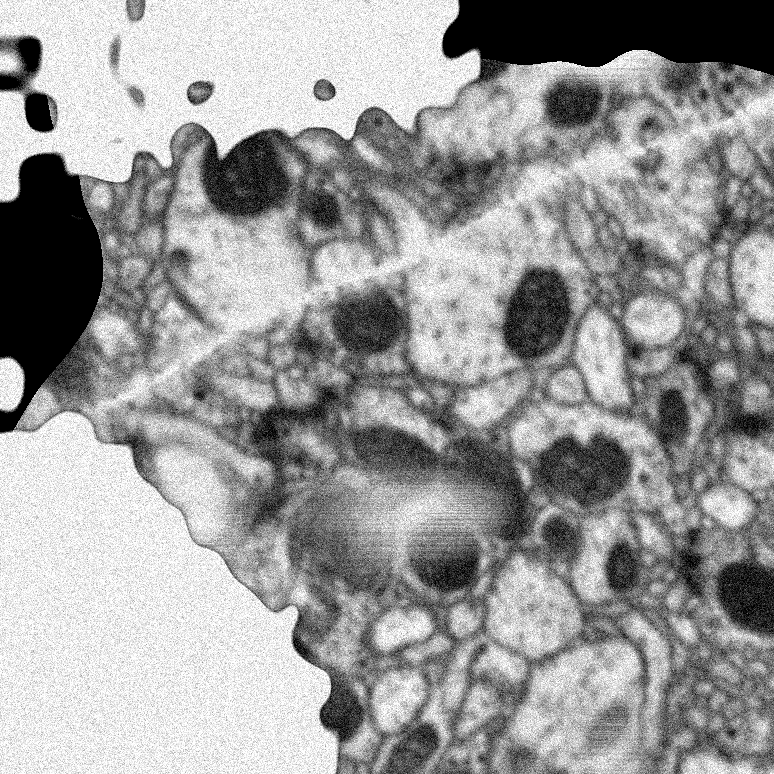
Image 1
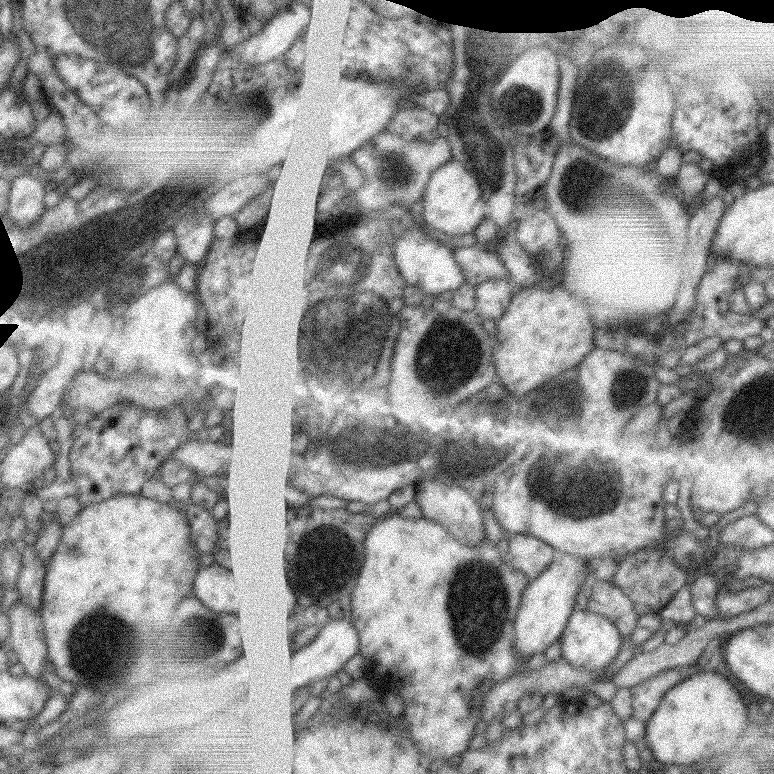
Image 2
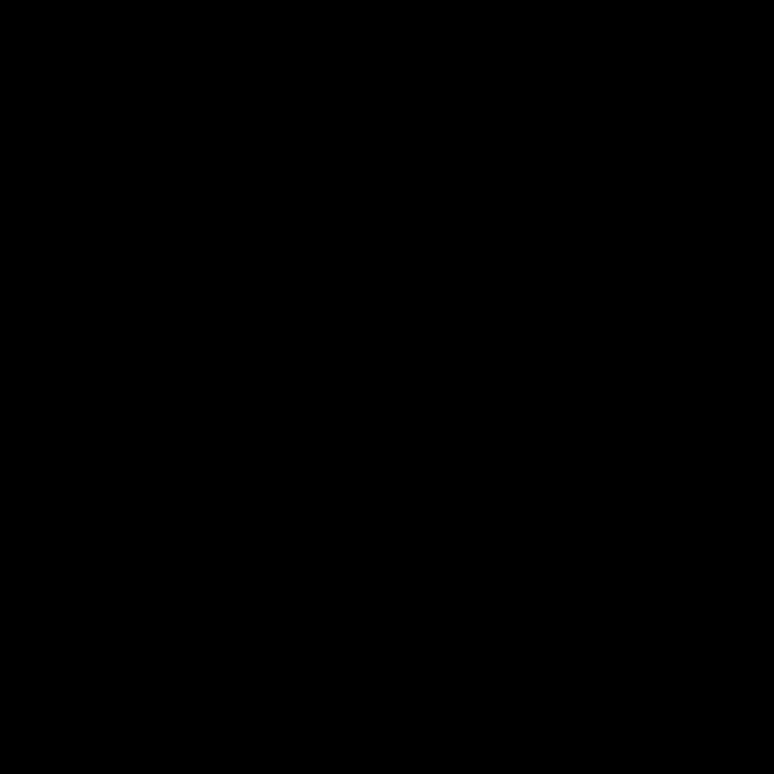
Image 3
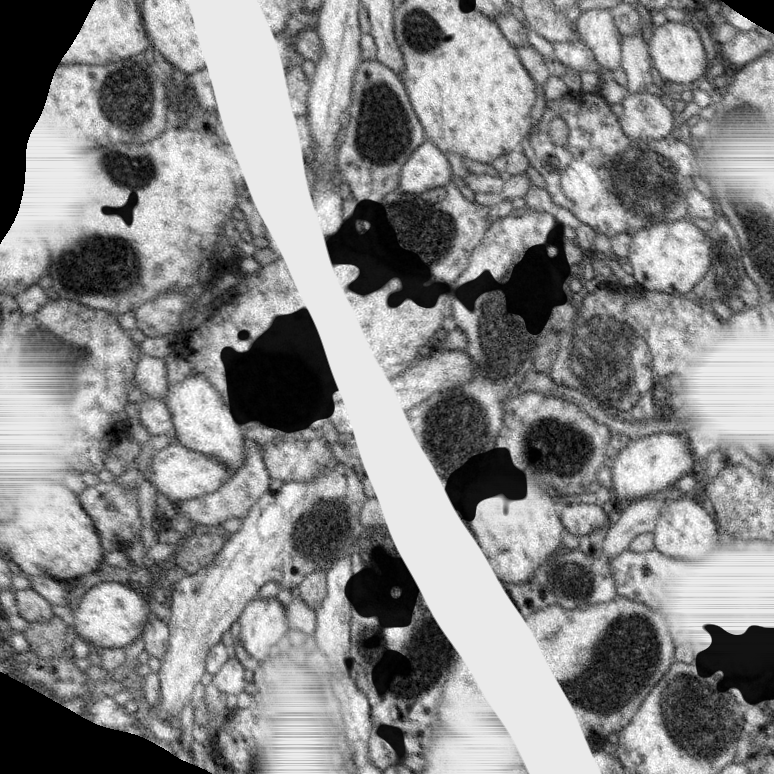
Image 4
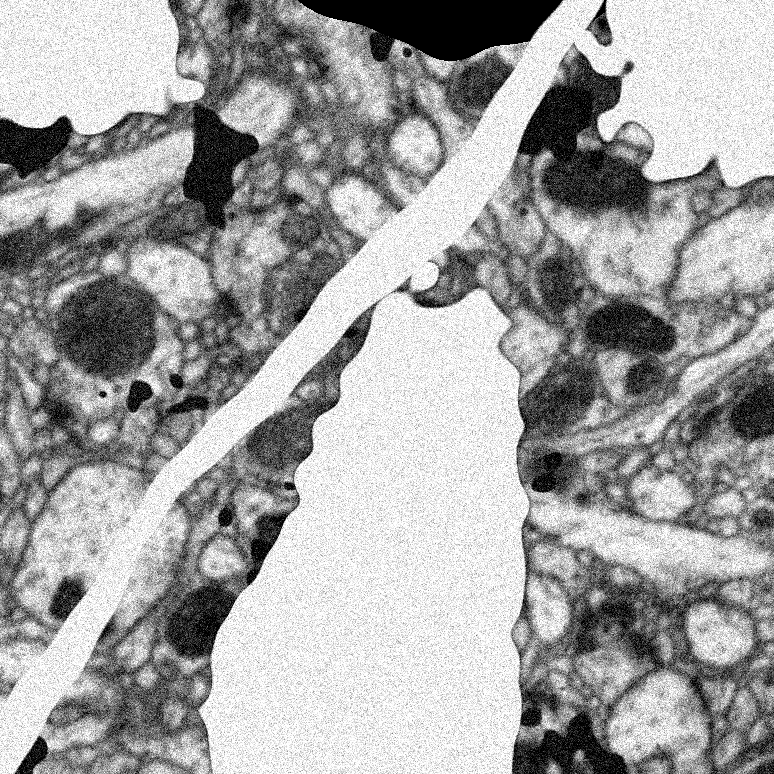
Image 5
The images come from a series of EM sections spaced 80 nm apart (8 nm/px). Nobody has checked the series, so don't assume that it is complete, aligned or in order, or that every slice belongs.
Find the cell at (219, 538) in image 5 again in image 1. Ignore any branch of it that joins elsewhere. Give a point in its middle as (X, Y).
(345, 265)

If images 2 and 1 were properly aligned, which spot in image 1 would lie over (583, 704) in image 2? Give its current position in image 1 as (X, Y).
(661, 262)

